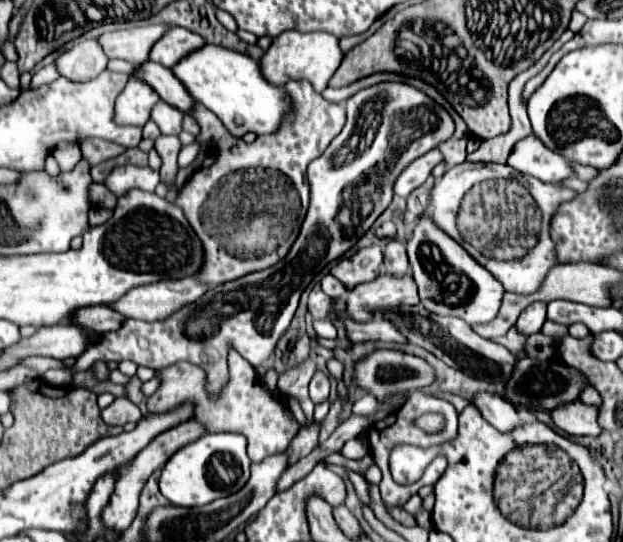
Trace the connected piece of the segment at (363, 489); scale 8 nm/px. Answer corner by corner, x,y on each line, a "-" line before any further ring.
347,470
347,476
349,476
349,480
351,480
351,484
353,484
359,500
369,506
371,504
371,498
369,498
369,484
367,484
367,480
361,474
353,472
353,470

